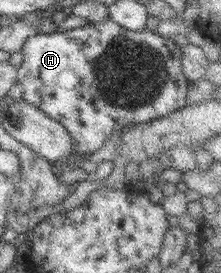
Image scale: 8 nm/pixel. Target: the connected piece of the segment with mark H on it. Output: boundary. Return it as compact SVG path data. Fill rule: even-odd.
M105 19L90 26L27 38L20 51L23 59L16 84L21 86L20 97L27 105L35 106L67 129L76 155L87 156L99 150L117 129L151 122L186 106L187 86L191 82L182 73L180 48L181 44L149 30L126 30Z

